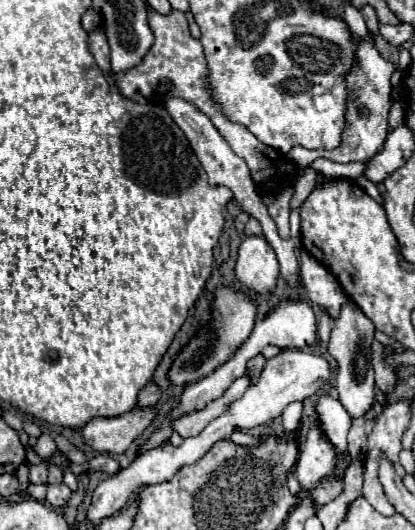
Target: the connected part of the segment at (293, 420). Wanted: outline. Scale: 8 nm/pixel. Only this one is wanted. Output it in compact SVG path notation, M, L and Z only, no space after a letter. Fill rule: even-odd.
M292 402L292 404L284 410L284 414L282 414L284 434L292 434L292 432L298 428L300 414L302 414L302 402Z

